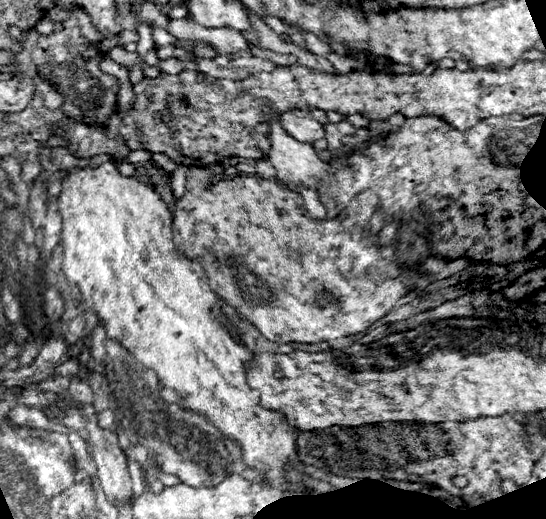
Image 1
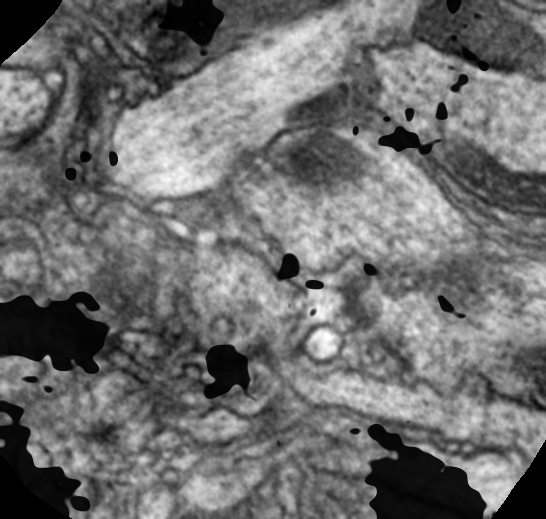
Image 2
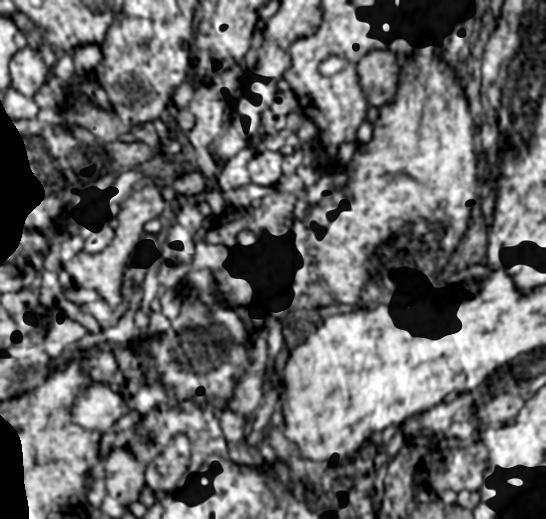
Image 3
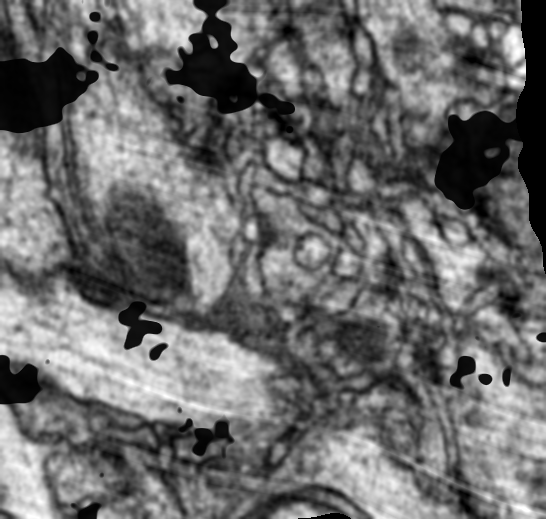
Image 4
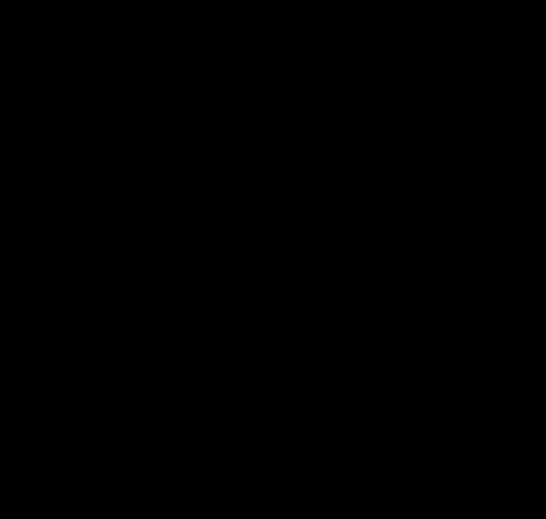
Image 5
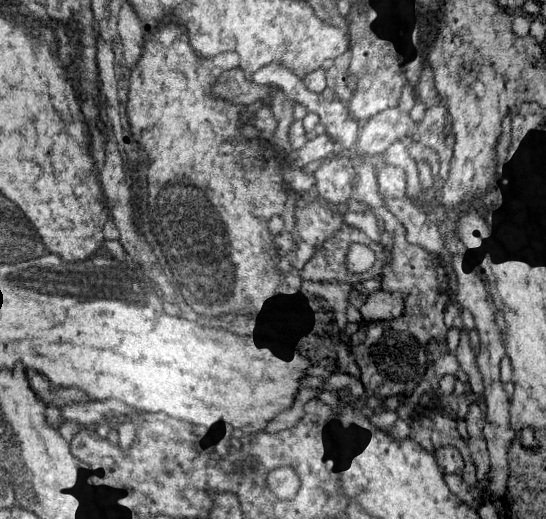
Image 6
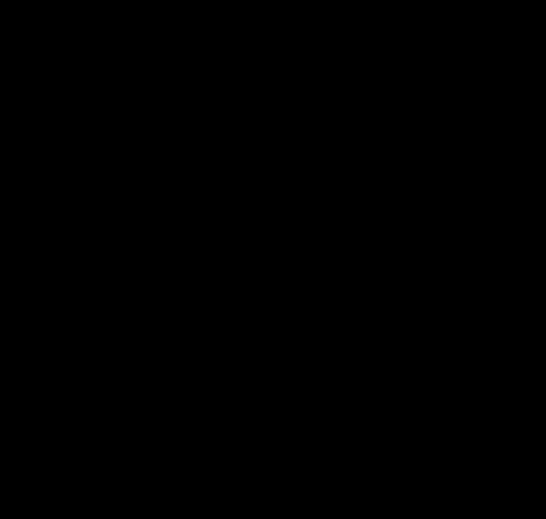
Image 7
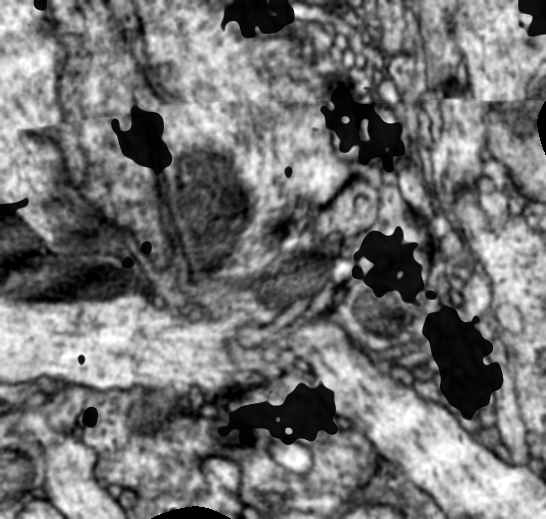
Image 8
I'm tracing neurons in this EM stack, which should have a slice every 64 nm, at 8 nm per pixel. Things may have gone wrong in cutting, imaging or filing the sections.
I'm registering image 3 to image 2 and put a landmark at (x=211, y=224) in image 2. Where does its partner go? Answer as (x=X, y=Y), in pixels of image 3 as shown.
(x=296, y=307)

